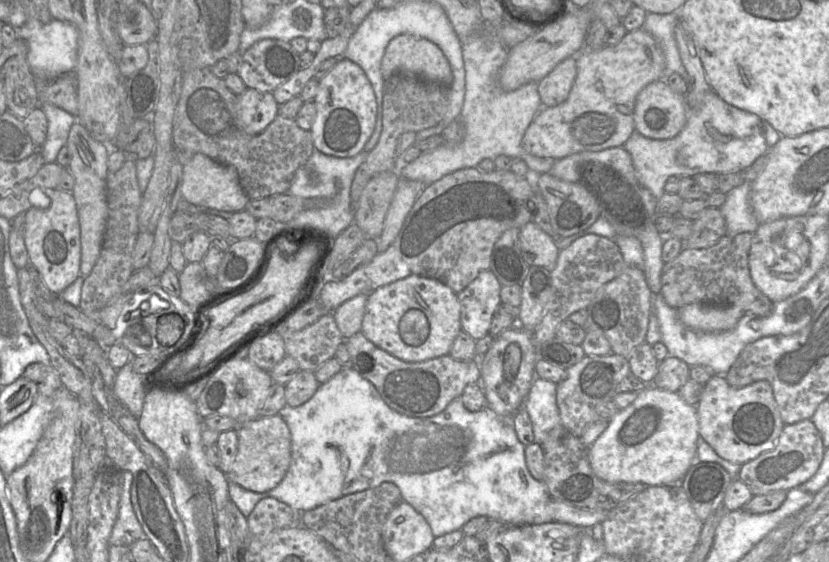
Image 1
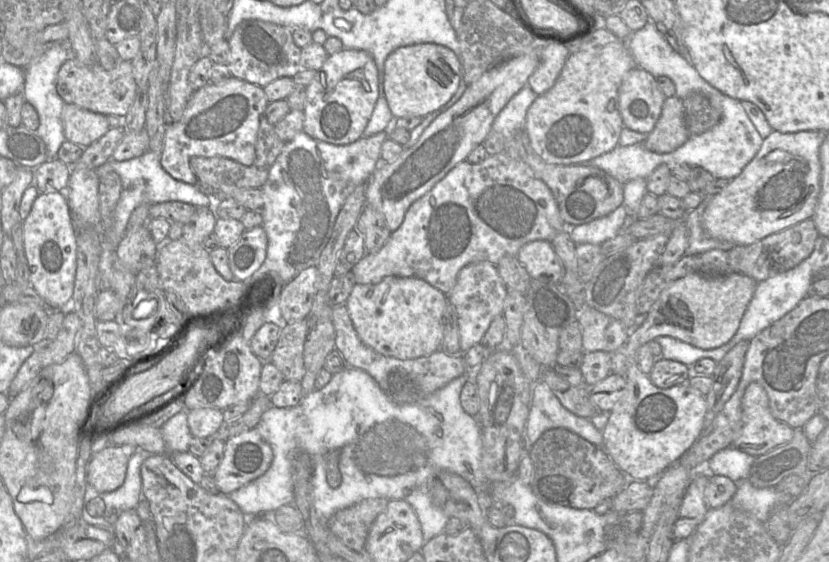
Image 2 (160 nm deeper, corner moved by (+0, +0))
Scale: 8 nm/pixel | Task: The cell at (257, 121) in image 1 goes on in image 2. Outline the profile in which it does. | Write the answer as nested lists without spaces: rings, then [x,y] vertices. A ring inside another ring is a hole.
[[[235,77],[220,84],[208,83],[195,90],[181,119],[165,126],[164,147],[160,156],[163,169],[178,181],[198,185],[189,163],[192,157],[220,156],[251,165],[255,160],[260,119],[268,103],[261,86]]]

